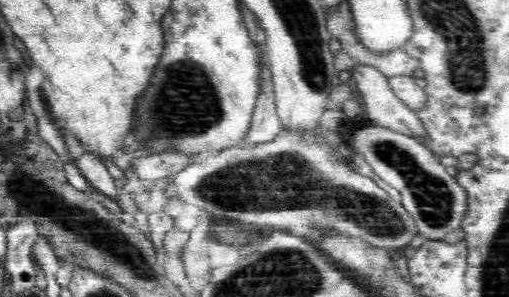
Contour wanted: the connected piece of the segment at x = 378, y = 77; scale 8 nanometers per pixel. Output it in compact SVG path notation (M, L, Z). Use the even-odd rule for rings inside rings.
M357 65L356 69L350 72L354 87L361 93L364 100L364 115L374 125L380 125L410 137L419 138L421 142L427 137L426 129L423 127L420 117L404 102L401 102L392 91L388 77L382 71L374 69L370 65Z

